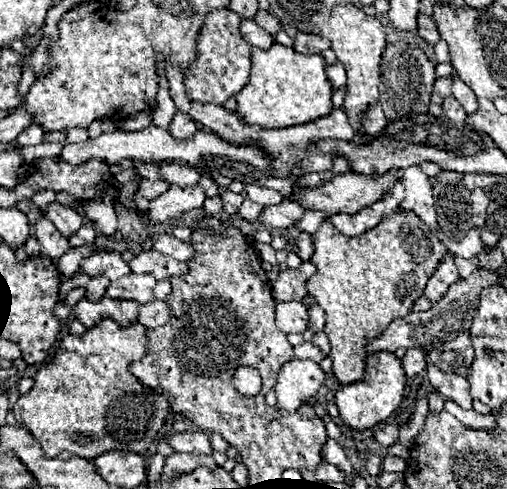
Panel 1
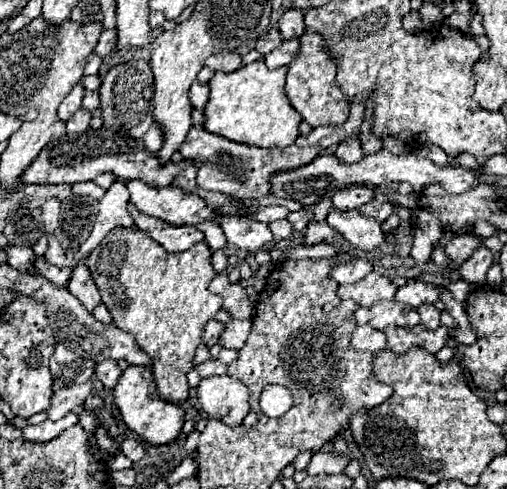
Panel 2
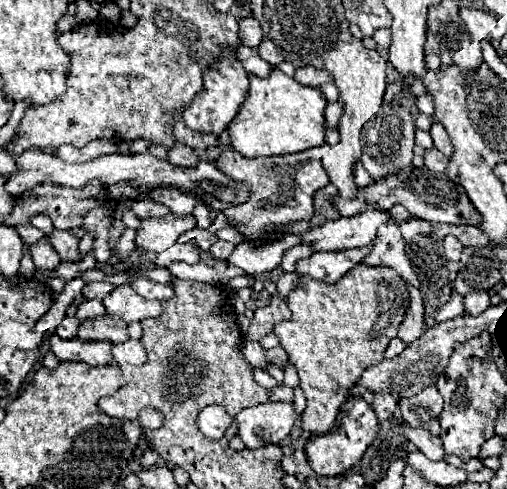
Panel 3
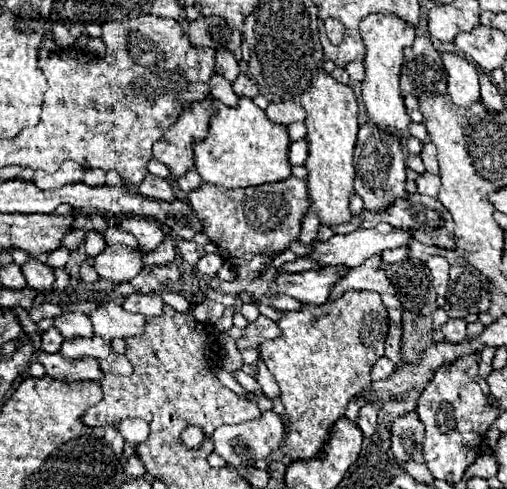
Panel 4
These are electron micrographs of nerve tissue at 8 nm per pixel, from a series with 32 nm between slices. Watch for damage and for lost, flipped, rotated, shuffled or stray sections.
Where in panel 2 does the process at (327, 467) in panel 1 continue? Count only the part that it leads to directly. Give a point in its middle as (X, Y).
(186, 488)

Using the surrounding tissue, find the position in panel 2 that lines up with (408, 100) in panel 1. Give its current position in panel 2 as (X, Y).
(125, 113)

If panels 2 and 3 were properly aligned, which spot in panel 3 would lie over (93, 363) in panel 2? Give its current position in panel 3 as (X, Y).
(398, 400)

